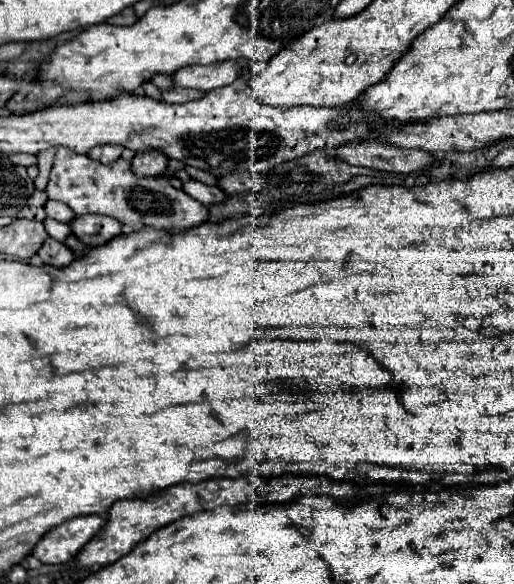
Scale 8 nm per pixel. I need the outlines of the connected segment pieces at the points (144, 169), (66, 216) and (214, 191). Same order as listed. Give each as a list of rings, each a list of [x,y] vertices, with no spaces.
[[[137,152],[131,166],[139,176],[161,176],[167,168],[167,158],[163,152]]]
[[[47,200],[45,212],[47,212],[47,216],[51,216],[55,220],[61,220],[61,222],[67,222],[67,224],[69,224],[71,216],[75,216],[67,206],[63,206],[63,202],[55,202],[55,200]]]
[[[193,178],[187,180],[187,182],[183,182],[183,190],[185,190],[191,198],[199,200],[199,202],[205,204],[205,206],[209,206],[209,204],[213,204],[213,202],[225,200],[225,194],[223,194],[221,188],[217,188],[217,186],[207,186],[207,184],[203,184],[203,182],[199,182],[199,180],[193,180]]]

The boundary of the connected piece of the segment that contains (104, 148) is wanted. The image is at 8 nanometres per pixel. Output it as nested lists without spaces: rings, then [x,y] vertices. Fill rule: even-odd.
[[[101,144],[101,146],[95,146],[89,150],[89,156],[107,164],[107,162],[113,162],[115,158],[119,158],[123,152],[123,146],[113,146],[113,144]]]

